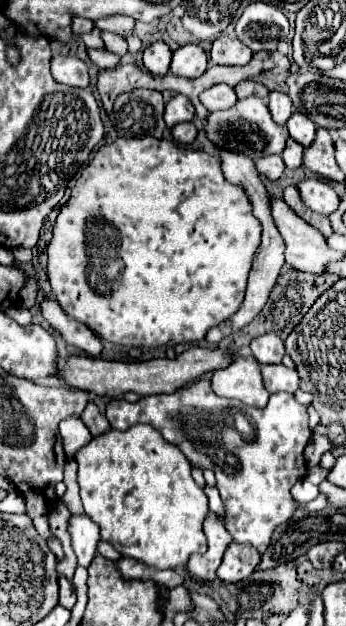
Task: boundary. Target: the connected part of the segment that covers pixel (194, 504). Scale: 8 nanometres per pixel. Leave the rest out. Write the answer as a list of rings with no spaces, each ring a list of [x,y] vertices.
[[[136,424],[126,432],[104,432],[102,436],[92,438],[92,442],[76,454],[76,462],[84,510],[100,526],[102,540],[110,542],[122,556],[130,556],[148,566],[166,570],[184,566],[190,554],[206,550],[202,522],[208,514],[208,498],[190,474],[192,464],[176,446],[166,444],[158,430],[148,424]]]

